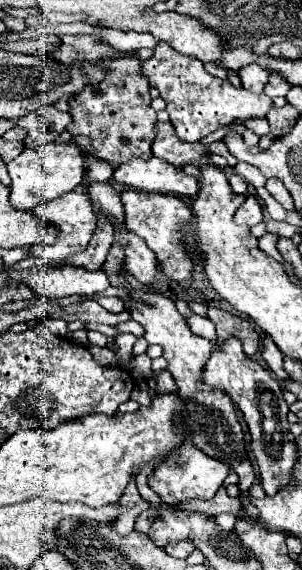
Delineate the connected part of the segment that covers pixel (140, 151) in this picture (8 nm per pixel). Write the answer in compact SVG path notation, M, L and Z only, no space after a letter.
M121 56L115 62L105 62L105 68L109 74L101 84L93 84L69 100L73 122L67 126L67 132L73 138L87 136L95 148L91 156L105 158L115 164L123 164L131 158L149 158L157 114L151 108L149 82L141 76L141 62L133 56Z

